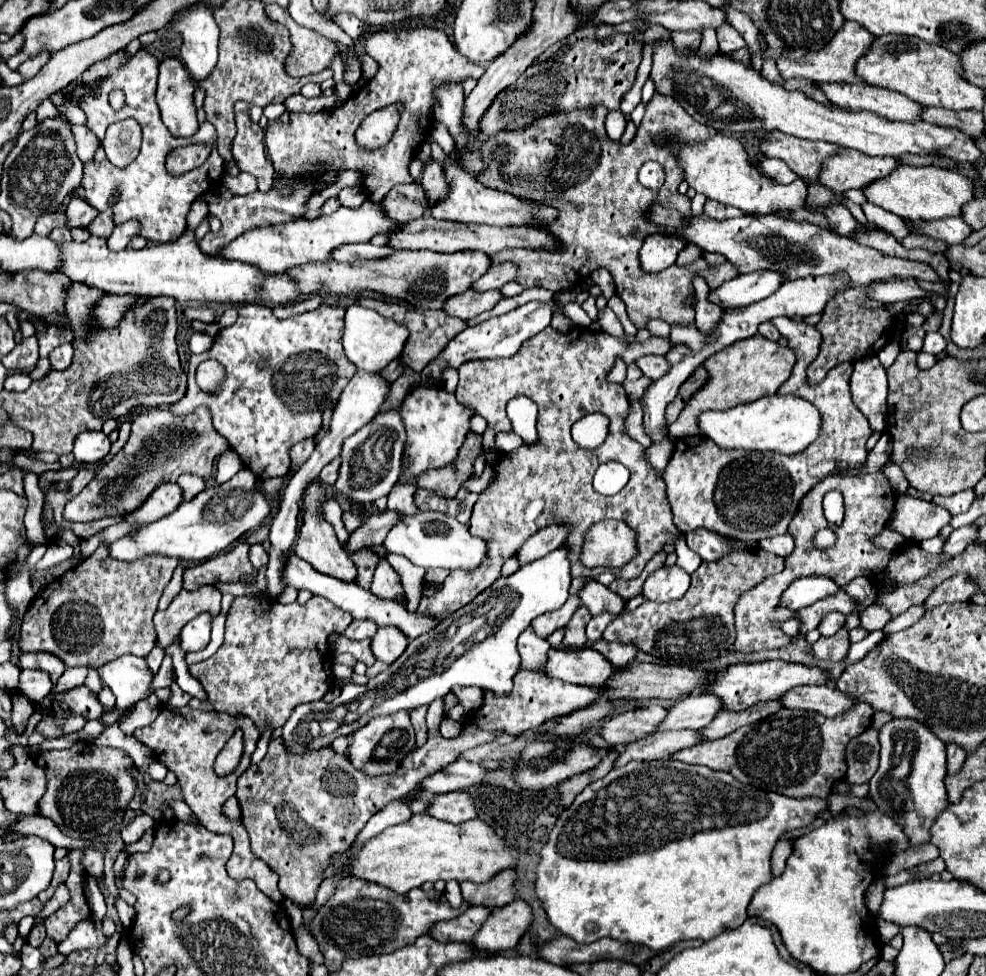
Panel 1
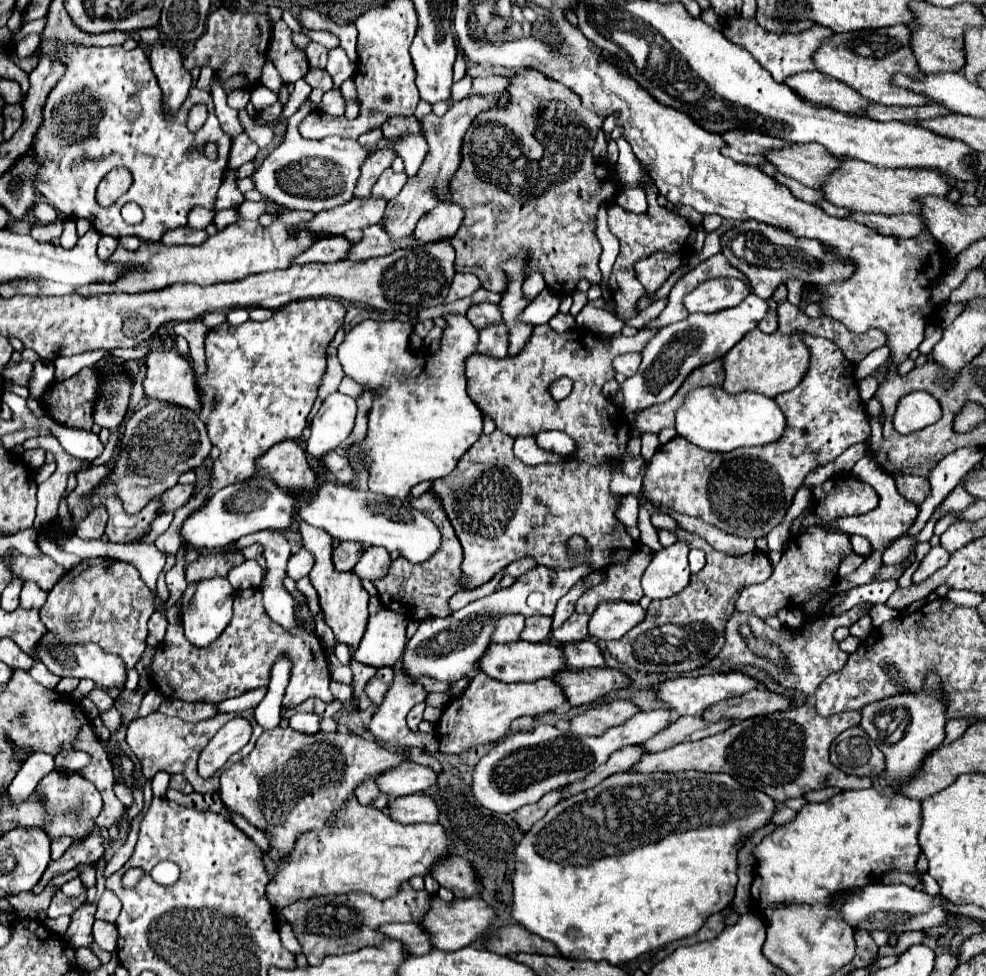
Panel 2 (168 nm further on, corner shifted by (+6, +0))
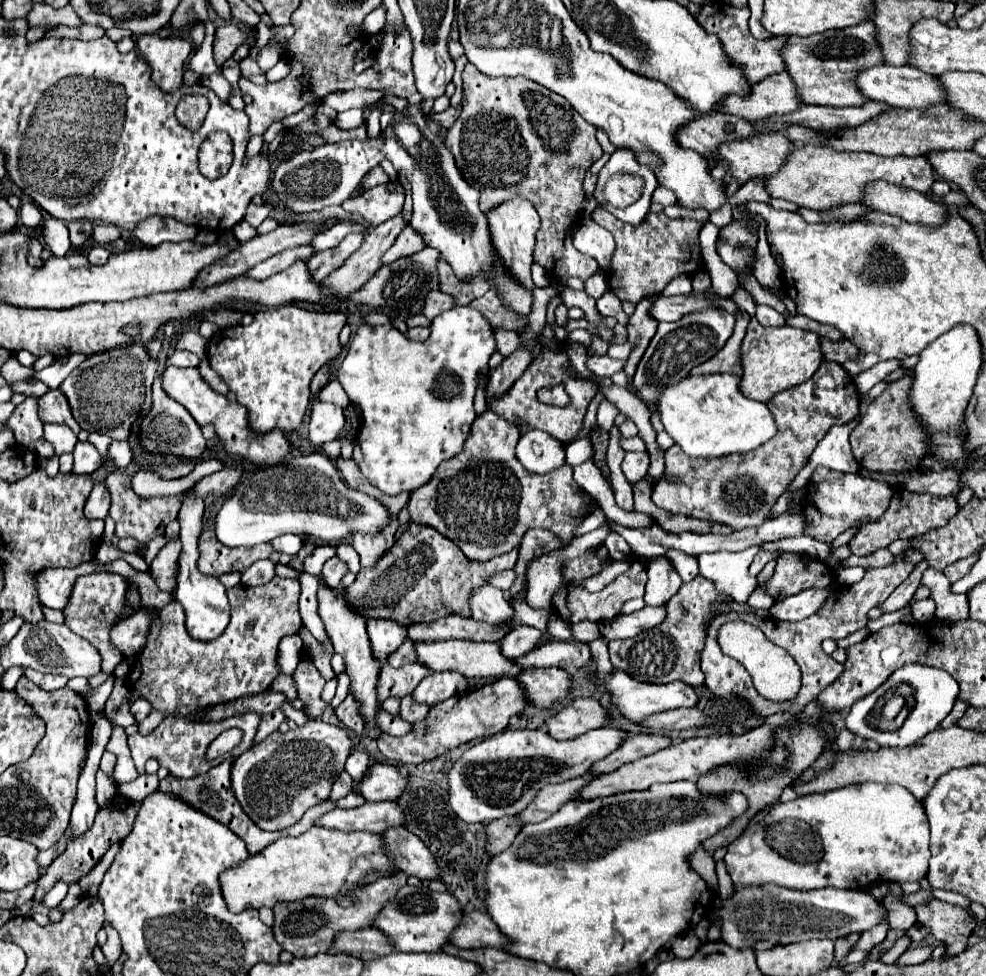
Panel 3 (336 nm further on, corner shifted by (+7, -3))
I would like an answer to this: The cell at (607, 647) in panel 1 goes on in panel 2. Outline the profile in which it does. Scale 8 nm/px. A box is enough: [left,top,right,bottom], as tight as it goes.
[559,640,605,668]

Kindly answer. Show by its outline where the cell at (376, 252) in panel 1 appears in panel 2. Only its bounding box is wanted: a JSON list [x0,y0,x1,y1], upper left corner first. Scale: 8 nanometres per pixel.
[291,236,349,264]

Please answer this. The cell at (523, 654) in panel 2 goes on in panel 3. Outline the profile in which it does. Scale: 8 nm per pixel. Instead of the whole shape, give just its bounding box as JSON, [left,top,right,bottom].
[416,639,522,679]

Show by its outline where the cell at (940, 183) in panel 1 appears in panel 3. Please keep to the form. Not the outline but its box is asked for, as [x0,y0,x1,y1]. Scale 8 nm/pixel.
[766,145,934,211]

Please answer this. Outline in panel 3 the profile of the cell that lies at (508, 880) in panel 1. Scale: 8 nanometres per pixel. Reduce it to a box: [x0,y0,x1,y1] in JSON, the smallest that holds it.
[384,827,440,881]

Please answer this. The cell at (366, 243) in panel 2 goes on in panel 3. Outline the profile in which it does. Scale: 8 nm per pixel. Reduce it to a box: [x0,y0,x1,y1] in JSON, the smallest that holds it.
[308,233,364,281]

